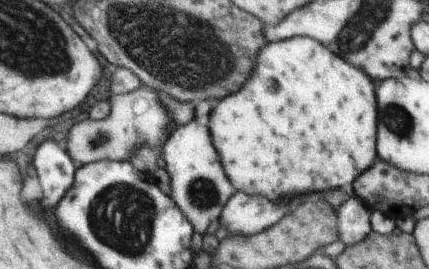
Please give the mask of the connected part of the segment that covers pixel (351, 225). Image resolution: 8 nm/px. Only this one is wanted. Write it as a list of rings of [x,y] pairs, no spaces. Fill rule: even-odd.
[[[352,195],[337,210],[339,240],[346,247],[362,242],[371,234],[370,227],[371,210],[358,196]]]

